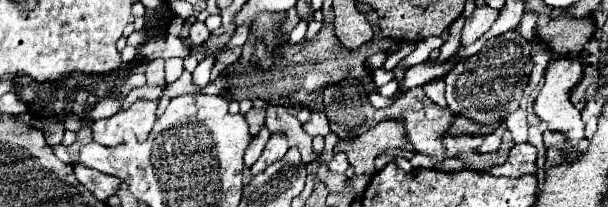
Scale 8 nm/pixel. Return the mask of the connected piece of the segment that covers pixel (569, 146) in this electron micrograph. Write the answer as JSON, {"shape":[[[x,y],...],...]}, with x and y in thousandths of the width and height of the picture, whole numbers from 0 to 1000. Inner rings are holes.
{"shape":[[[908,285],[898,324],[895,362],[895,420],[888,430],[882,488],[878,488],[878,546],[901,604],[901,623],[918,633],[931,662],[931,729],[941,729],[951,710],[951,691],[961,662],[961,594],[954,575],[954,536],[938,498],[938,440],[947,420],[947,401],[957,382],[957,304],[941,285]]]}

